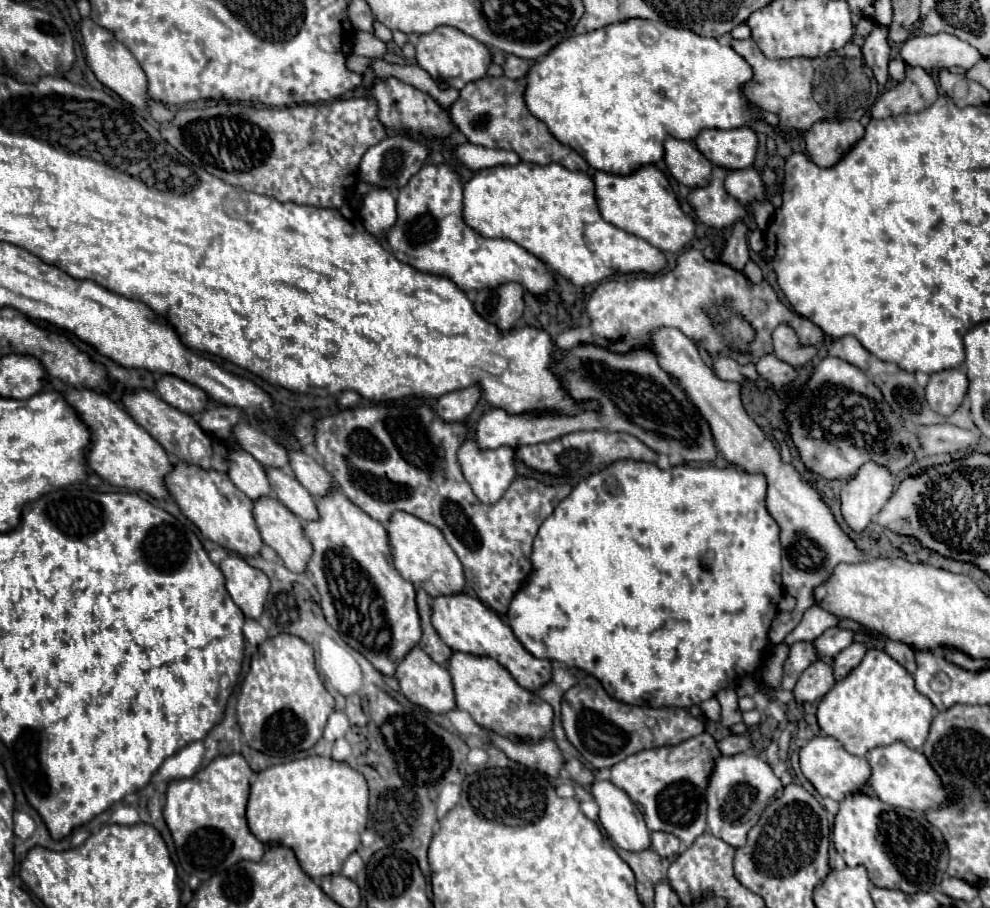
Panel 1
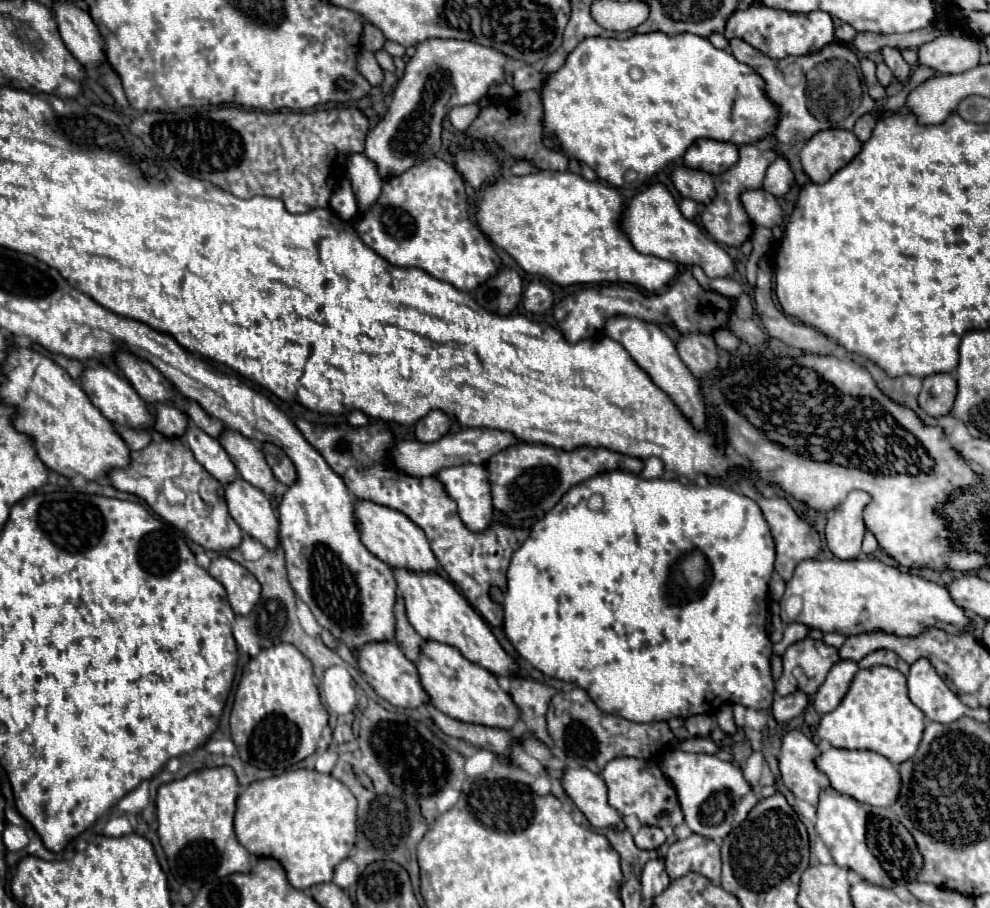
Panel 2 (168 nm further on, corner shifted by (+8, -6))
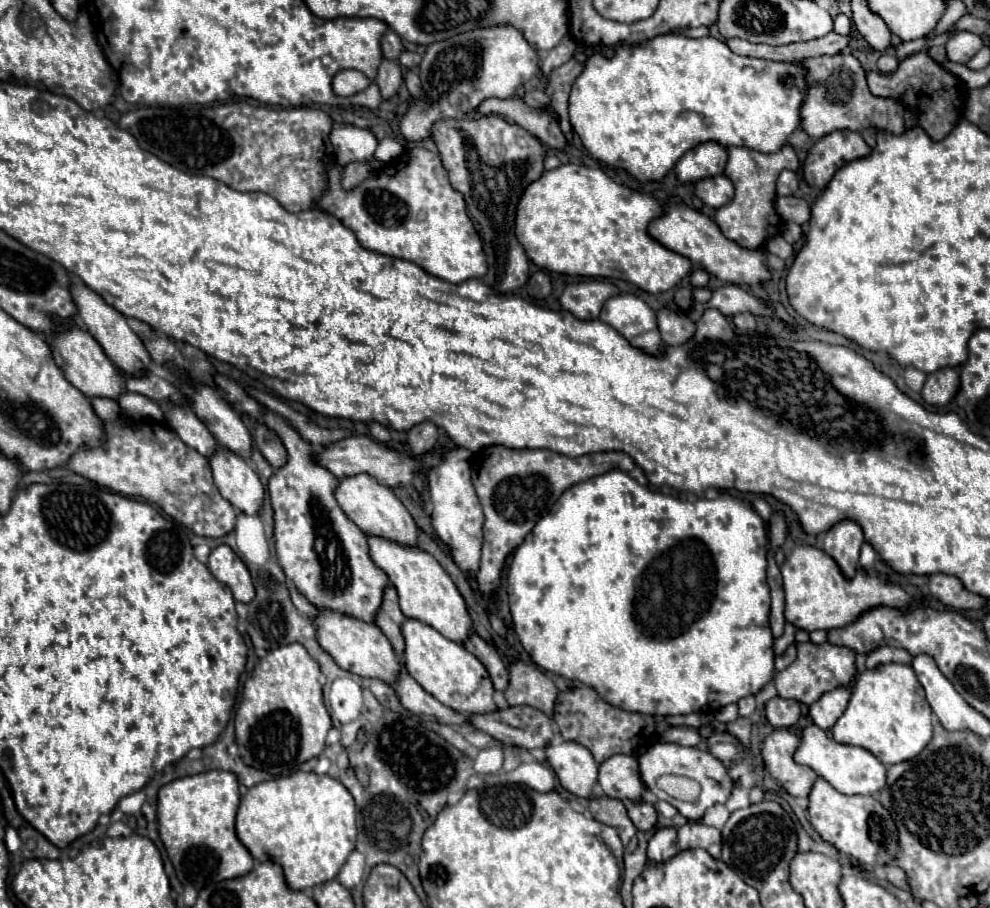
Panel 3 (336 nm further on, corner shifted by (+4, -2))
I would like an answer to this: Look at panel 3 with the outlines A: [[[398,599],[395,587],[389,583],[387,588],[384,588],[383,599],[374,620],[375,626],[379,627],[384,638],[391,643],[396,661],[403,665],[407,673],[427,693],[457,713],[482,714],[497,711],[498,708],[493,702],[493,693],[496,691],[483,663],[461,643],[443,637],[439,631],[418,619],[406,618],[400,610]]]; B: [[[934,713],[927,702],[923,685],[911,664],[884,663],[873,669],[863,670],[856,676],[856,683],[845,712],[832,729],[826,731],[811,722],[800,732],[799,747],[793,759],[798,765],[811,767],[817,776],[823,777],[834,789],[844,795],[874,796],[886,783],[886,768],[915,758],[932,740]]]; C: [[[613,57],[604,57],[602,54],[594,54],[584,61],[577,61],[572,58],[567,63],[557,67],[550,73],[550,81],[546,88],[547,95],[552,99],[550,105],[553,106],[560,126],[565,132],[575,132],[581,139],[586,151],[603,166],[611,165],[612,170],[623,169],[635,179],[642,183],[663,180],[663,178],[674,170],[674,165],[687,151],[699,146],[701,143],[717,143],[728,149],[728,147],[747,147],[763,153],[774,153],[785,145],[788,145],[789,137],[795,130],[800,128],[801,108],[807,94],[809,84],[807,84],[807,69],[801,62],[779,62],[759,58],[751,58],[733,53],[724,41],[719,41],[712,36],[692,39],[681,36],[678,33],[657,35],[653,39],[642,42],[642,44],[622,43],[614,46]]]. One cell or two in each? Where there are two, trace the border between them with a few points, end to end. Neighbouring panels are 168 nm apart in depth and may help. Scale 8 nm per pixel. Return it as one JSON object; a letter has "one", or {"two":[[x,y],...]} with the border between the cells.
{"A":{"two":[[405,617],[399,625],[403,640],[402,664]]},"B":{"two":[[829,731],[829,734],[838,742],[866,748],[886,767]]},"C":{"two":[[585,63],[583,70],[572,83],[567,99],[567,121],[573,130]]}}

